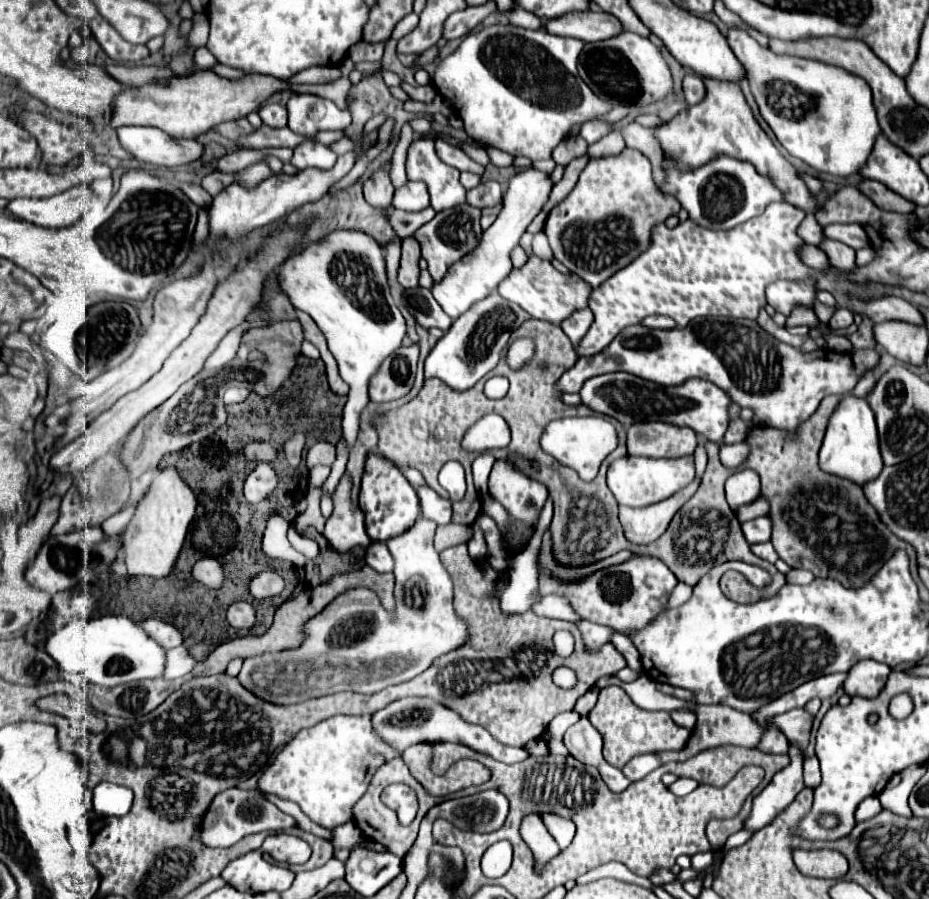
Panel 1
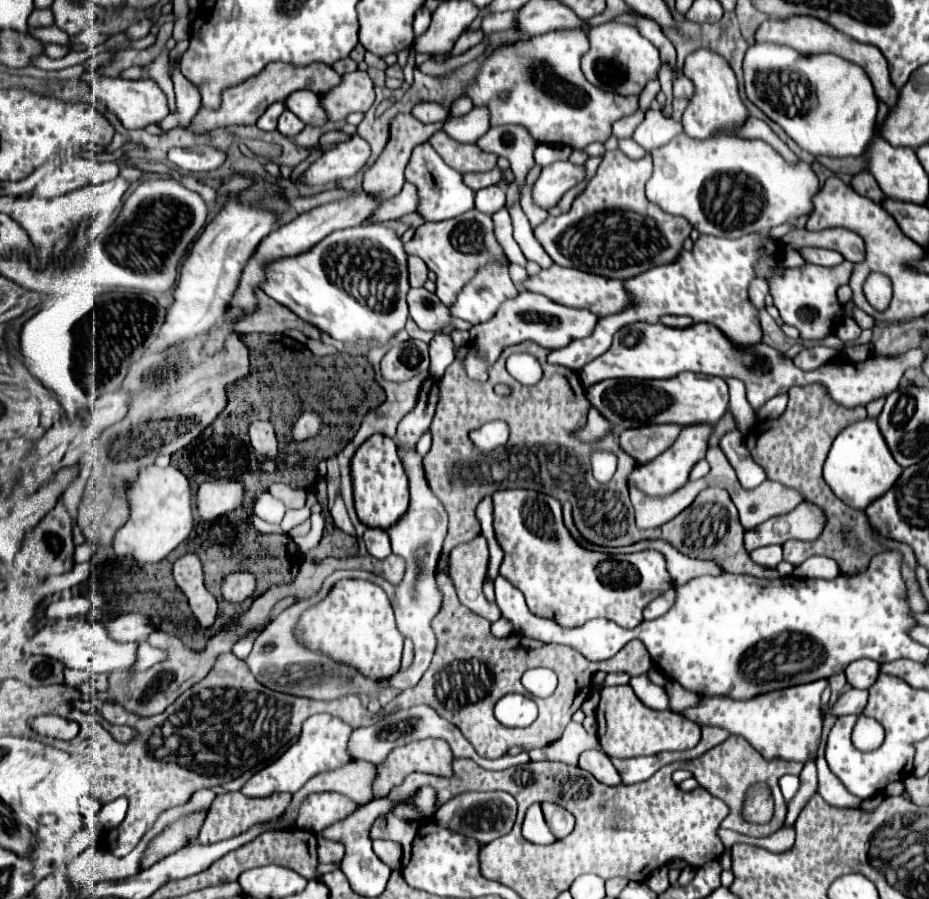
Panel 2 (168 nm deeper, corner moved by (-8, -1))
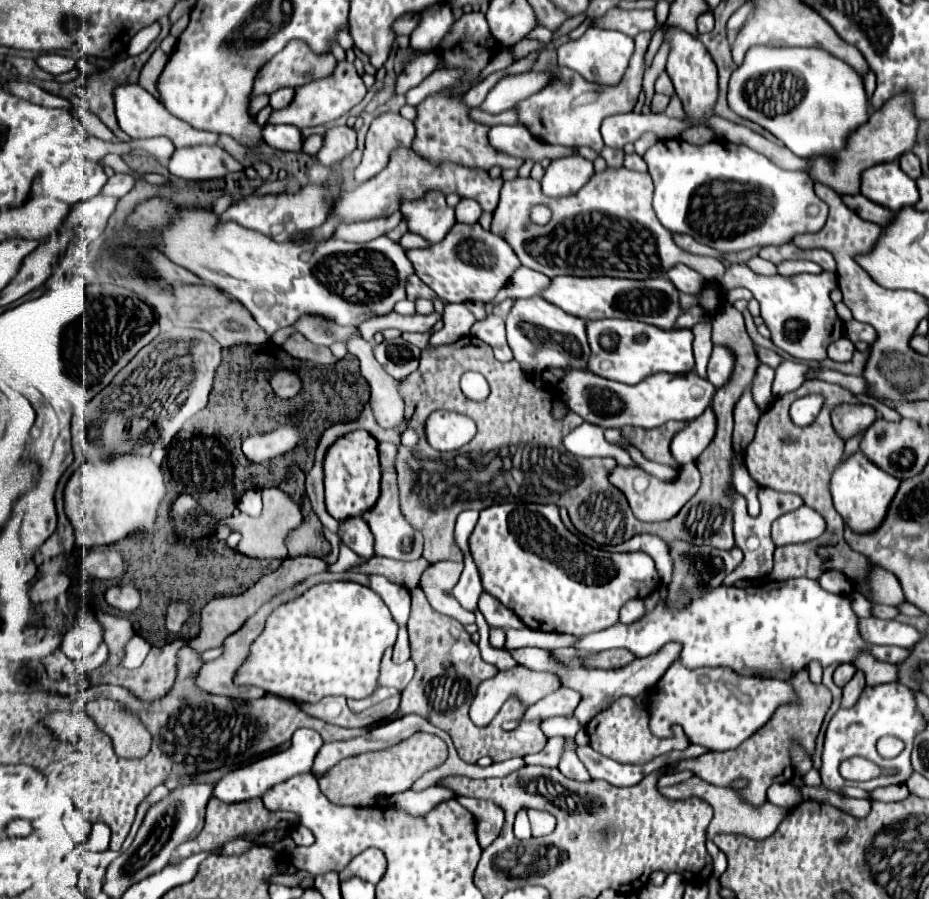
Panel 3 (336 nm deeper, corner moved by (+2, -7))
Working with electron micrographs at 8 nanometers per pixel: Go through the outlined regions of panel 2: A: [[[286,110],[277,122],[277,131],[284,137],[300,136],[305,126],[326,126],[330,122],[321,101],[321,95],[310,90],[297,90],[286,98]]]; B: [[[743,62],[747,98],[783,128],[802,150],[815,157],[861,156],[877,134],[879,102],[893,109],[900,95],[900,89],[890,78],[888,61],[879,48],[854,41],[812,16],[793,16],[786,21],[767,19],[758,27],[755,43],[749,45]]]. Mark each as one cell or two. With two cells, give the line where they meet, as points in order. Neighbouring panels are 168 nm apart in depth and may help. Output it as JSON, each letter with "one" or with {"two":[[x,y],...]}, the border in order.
{"A":{"two":[[286,109],[289,109],[305,125]]},"B":{"two":[[755,42],[787,45],[802,55],[833,53],[856,63],[870,80],[879,101]]}}

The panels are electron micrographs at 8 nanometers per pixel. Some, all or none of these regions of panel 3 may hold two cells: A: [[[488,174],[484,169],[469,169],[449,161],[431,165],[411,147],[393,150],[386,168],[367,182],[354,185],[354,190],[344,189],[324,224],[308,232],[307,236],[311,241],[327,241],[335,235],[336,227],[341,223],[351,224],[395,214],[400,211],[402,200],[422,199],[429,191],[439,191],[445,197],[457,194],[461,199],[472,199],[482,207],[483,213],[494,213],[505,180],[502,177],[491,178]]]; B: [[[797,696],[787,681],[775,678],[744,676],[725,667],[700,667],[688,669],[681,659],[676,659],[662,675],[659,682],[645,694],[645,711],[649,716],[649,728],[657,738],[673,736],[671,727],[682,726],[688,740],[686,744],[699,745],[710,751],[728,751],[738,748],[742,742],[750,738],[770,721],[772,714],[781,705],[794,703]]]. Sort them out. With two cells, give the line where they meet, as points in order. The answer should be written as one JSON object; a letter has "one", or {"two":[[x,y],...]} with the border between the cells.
{"A":"one","B":"one"}

